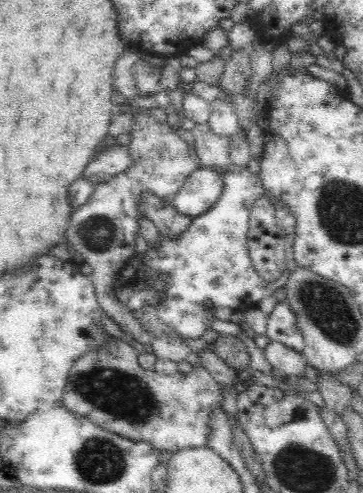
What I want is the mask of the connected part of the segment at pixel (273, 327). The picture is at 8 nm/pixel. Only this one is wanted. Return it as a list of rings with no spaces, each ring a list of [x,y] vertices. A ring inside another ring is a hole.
[[[277,303],[267,316],[267,333],[270,341],[282,343],[285,347],[301,352],[305,342],[297,325],[297,319],[288,303]]]

